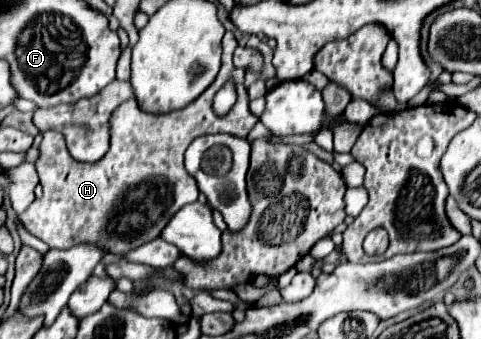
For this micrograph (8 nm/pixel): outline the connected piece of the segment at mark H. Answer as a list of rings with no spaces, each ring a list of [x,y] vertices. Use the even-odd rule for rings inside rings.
[[[224,37],[222,41],[222,67],[202,97],[194,101],[194,105],[188,105],[186,109],[178,109],[174,113],[166,113],[162,117],[154,117],[150,113],[142,113],[138,109],[138,103],[134,99],[124,101],[114,113],[112,113],[112,147],[108,149],[106,157],[96,163],[78,163],[74,157],[70,157],[66,149],[66,141],[62,133],[58,131],[44,131],[42,133],[42,143],[40,143],[40,157],[36,161],[36,171],[40,175],[40,185],[44,189],[42,199],[36,199],[22,215],[18,215],[22,227],[48,243],[52,249],[70,249],[80,243],[90,243],[106,253],[114,255],[126,255],[128,251],[138,249],[140,245],[154,241],[160,237],[162,229],[166,223],[182,209],[186,203],[194,203],[198,199],[198,185],[196,181],[186,173],[184,169],[184,151],[188,145],[202,135],[208,133],[228,133],[234,137],[246,137],[248,131],[258,123],[258,117],[254,117],[248,109],[248,93],[244,87],[244,69],[234,69],[232,67],[232,53],[236,49],[236,39],[234,37]],[[228,81],[236,81],[236,91],[238,91],[238,101],[232,107],[232,111],[226,117],[218,117],[212,111],[212,99],[216,91]]]

